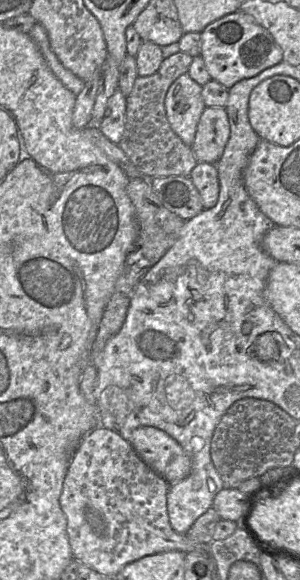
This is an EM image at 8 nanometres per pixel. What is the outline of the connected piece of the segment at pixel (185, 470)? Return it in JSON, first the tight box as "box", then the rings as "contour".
{"box":[130,426,191,483],"contour":[[[141,426],[132,431],[130,444],[139,457],[167,483],[177,483],[191,472],[191,460],[180,444],[163,430]]]}

